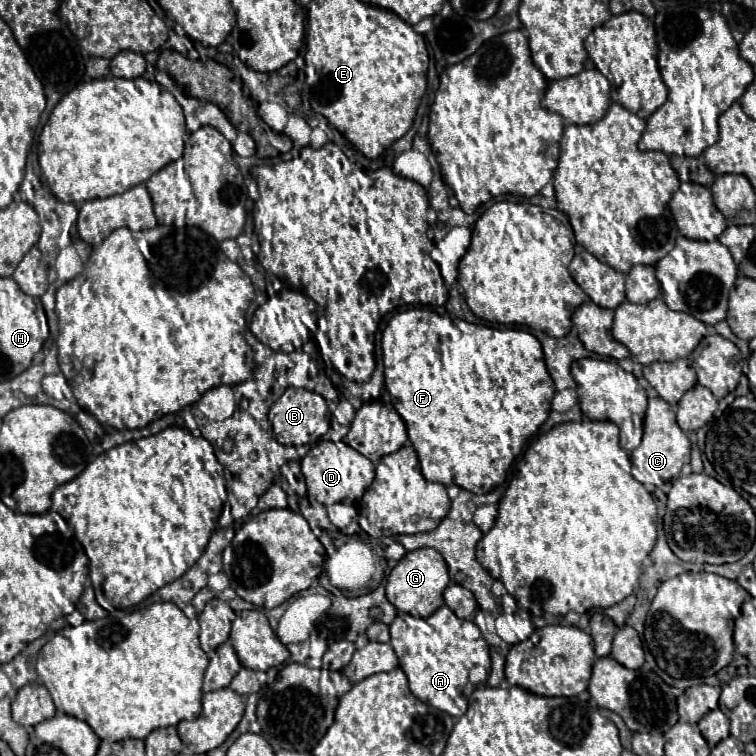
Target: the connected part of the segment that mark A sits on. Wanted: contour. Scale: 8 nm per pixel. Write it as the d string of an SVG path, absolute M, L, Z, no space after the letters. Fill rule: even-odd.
M441 606L429 618L413 618L411 614L399 612L389 628L391 646L403 672L407 674L413 696L451 716L463 716L467 700L475 690L475 684L469 682L469 670L473 666L491 666L490 647L483 640L477 624L461 620L453 614L453 610Z

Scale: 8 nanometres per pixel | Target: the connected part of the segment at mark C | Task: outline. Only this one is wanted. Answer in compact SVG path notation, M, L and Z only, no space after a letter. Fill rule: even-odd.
M649 398L649 408L643 422L643 440L631 452L633 478L637 478L641 484L647 484L647 486L649 484L661 486L679 476L681 466L689 462L689 454L691 454L691 442L675 422L675 408L663 398Z

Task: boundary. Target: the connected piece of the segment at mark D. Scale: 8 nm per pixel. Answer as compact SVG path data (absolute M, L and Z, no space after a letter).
M321 440L305 454L305 458L301 460L301 472L307 482L307 494L325 506L349 500L359 502L375 478L375 466L371 464L369 458L359 454L345 442L327 442L327 440Z

